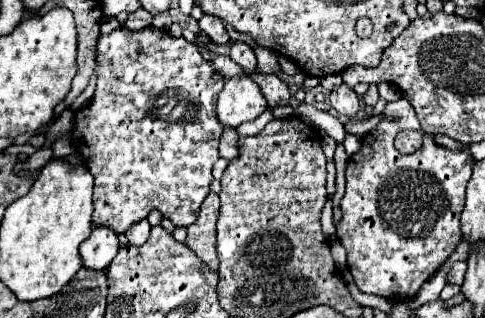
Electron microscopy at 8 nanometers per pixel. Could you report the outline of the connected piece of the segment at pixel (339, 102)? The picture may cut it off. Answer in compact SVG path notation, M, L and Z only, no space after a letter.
M345 84L335 86L329 94L331 108L335 108L339 114L347 118L355 118L359 112L359 96L353 92L353 88L347 88Z

